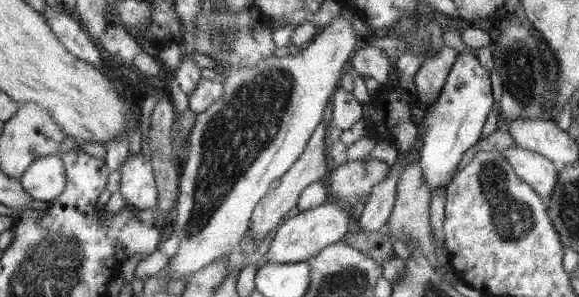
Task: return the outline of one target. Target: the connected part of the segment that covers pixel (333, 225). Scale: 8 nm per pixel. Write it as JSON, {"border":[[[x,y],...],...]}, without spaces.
{"border":[[[329,200],[282,221],[264,258],[267,263],[293,264],[306,261],[319,254],[326,246],[342,242],[353,225],[353,218],[347,211],[341,209],[337,202]]]}

